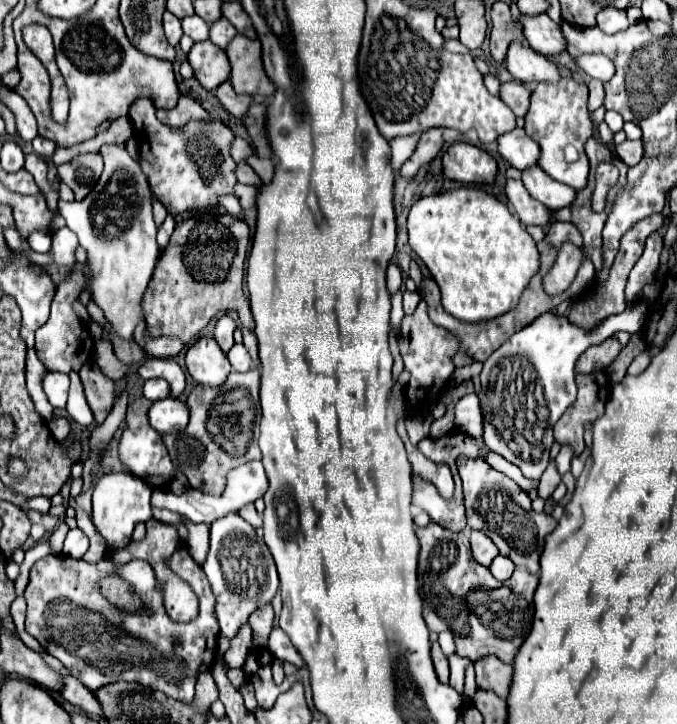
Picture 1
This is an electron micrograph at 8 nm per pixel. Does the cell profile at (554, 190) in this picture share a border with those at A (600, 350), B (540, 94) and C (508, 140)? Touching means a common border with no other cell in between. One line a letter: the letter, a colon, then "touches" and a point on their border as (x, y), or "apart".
A: apart
B: touches (554, 178)
C: touches (528, 166)

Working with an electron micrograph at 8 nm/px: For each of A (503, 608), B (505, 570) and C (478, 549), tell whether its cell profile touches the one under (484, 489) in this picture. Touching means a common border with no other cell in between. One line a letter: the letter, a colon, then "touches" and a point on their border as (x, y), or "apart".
A: touches (526, 570)
B: touches (508, 558)
C: touches (489, 537)

